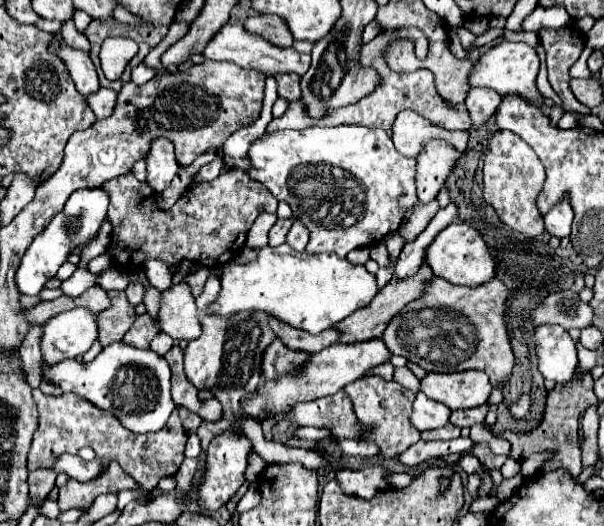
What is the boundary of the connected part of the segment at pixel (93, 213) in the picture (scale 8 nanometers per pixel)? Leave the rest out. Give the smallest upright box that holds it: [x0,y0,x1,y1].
[16,188,108,296]

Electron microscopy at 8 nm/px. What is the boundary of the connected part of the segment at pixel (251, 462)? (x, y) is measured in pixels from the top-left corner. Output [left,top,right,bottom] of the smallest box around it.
[245,450,267,482]

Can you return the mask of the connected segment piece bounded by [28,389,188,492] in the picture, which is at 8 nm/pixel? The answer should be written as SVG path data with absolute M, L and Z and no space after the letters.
M32 390L32 395L38 412L40 412L40 426L34 432L32 448L28 452L28 470L48 468L54 462L56 454L70 452L76 454L80 448L90 446L96 452L96 458L104 464L100 472L106 472L108 462L116 460L144 490L152 492L158 488L160 478L174 476L184 460L184 446L186 446L186 430L182 428L178 408L168 418L166 426L158 432L136 434L126 430L112 414L96 408L88 400L80 398L78 394L62 394L62 396L46 396L40 390Z

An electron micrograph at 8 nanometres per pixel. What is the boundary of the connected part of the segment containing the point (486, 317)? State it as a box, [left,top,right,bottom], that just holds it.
[382,278,514,384]

